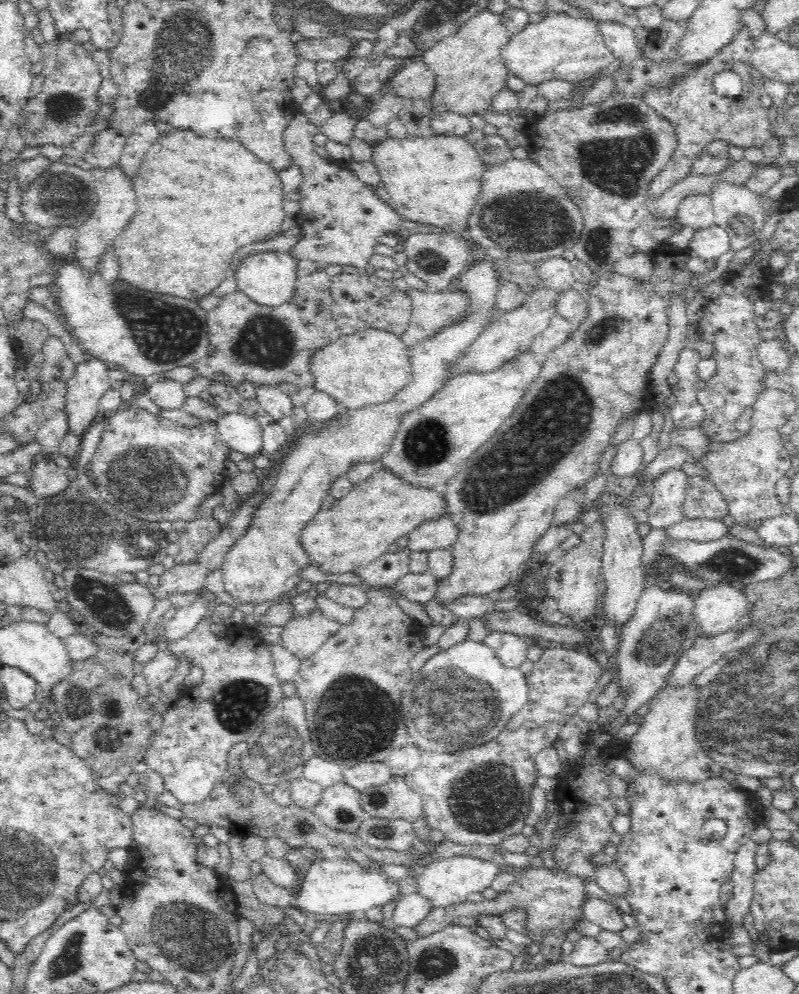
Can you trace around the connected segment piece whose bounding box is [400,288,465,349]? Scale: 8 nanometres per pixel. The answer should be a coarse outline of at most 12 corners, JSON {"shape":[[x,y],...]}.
{"shape":[[410,288],[409,349],[465,310],[460,290]]}

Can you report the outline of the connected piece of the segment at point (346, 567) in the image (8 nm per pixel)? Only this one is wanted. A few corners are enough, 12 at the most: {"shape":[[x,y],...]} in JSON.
{"shape":[[388,470],[301,532],[325,574],[394,549],[447,514],[445,496]]}

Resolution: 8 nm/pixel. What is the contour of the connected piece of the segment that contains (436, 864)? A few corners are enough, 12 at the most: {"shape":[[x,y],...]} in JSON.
{"shape":[[453,856],[419,869],[418,890],[436,907],[491,887],[504,865]]}

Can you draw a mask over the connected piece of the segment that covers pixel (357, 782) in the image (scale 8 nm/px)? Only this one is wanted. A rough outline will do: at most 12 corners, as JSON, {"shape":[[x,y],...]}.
{"shape":[[383,762],[343,768],[343,781],[359,791],[386,784],[393,776]]}

